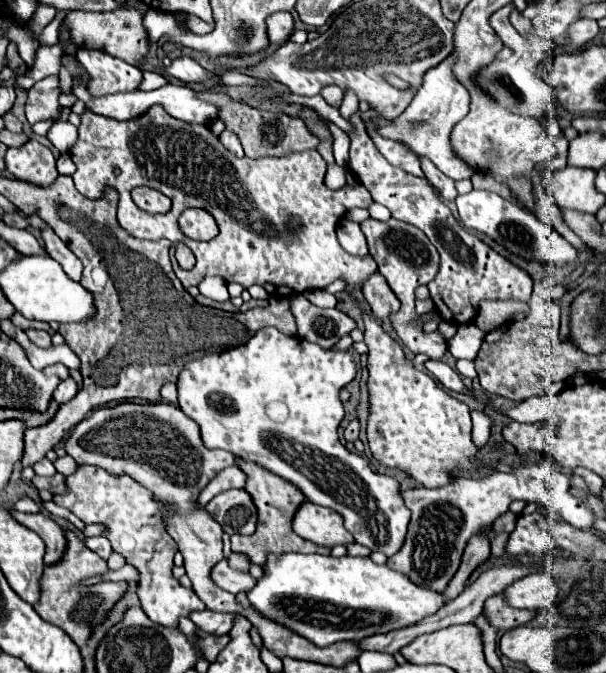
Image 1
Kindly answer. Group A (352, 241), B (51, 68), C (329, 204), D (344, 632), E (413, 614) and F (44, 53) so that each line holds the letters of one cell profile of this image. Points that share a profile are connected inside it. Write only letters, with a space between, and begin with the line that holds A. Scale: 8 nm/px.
A
B F
C
D E

